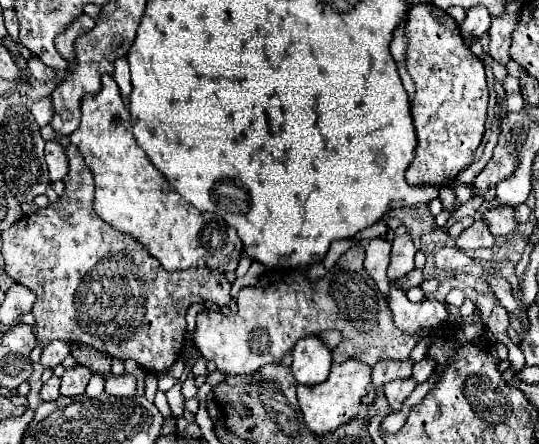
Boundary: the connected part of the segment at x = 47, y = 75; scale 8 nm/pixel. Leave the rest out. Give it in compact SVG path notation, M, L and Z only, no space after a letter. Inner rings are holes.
M31 57L27 61L27 71L31 77L35 77L39 83L47 83L47 81L53 81L55 79L55 69L47 67L39 57Z

